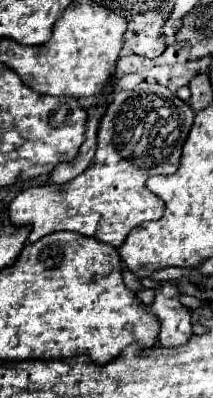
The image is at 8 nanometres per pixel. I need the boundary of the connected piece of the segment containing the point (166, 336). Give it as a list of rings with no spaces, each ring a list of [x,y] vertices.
[[[161,283],[155,291],[155,301],[149,311],[159,319],[159,343],[167,349],[187,343],[191,333],[191,313],[179,301],[179,289],[175,283]]]

